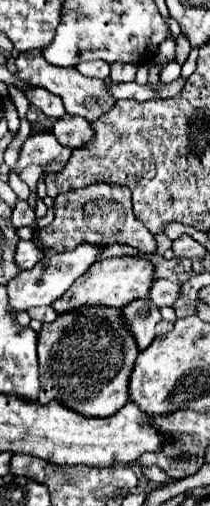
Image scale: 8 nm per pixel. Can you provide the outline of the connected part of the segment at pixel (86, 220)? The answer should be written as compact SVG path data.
M94 182L90 186L84 186L80 190L70 190L66 194L60 194L54 200L54 222L48 228L36 230L32 234L32 242L40 250L72 250L76 244L90 242L90 244L128 244L138 248L144 254L152 254L156 248L154 236L146 230L146 226L136 220L132 212L132 200L130 190L126 186L112 186Z

